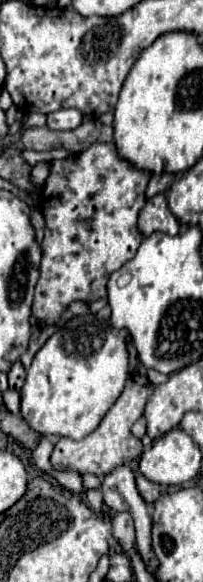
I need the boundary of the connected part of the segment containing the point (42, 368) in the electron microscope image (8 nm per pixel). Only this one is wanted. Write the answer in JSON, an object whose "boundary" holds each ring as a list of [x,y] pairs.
{"boundary":[[[92,313],[72,317],[36,353],[26,375],[26,383],[22,387],[22,417],[28,423],[28,427],[40,435],[58,435],[78,441],[90,435],[98,427],[106,411],[120,397],[126,377],[128,377],[126,341],[118,337],[118,333],[110,327],[110,323],[100,321]]]}

